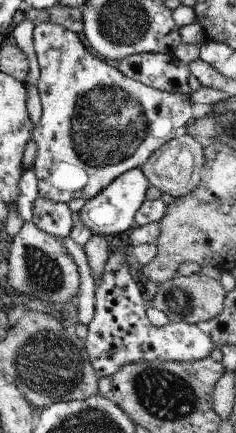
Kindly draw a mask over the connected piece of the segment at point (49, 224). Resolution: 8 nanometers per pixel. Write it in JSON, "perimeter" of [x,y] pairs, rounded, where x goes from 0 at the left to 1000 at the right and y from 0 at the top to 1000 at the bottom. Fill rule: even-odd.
{"perimeter":[[[161,453],[140,469],[136,490],[136,510],[182,529],[182,536],[203,536],[250,552],[297,545],[309,499],[284,469]]]}

